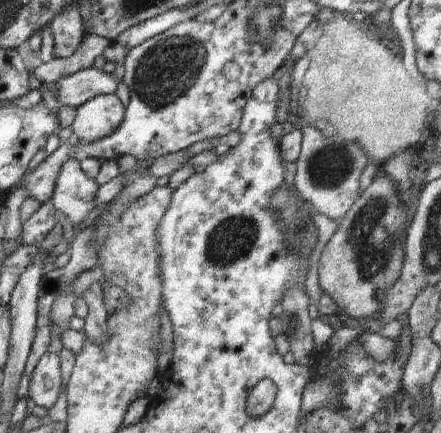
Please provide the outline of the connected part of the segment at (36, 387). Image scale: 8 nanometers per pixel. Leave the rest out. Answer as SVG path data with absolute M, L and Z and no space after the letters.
M44 354L31 374L27 396L31 404L47 409L54 406L60 394L61 376L58 355Z

